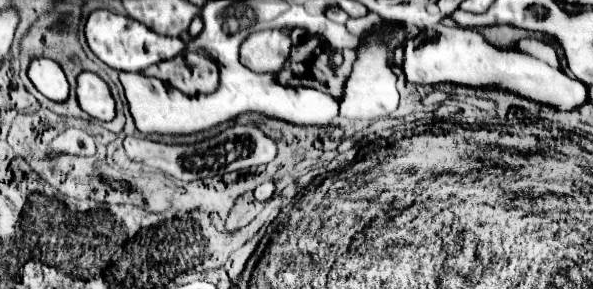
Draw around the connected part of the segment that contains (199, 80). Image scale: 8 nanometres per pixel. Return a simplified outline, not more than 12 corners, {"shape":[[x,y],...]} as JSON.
{"shape":[[183,51],[143,75],[187,95],[211,93],[217,65],[203,53]]}

